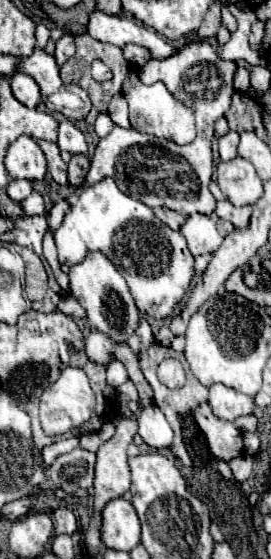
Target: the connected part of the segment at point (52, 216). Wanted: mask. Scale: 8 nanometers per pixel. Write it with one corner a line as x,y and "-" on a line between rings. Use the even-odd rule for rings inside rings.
67,200
57,202
57,204
51,208
51,212
47,214
49,228
51,228
51,230
57,230
57,228
59,228
59,222
63,220
63,216
65,216
67,212
69,212
69,202
67,202

